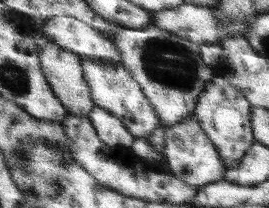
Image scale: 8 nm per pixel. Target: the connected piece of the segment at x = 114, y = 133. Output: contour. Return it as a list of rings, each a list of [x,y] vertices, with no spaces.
[[[95,106],[94,110],[88,114],[91,122],[94,123],[95,130],[98,131],[99,138],[113,148],[131,148],[134,144],[134,135],[127,130],[122,119],[111,111]]]

